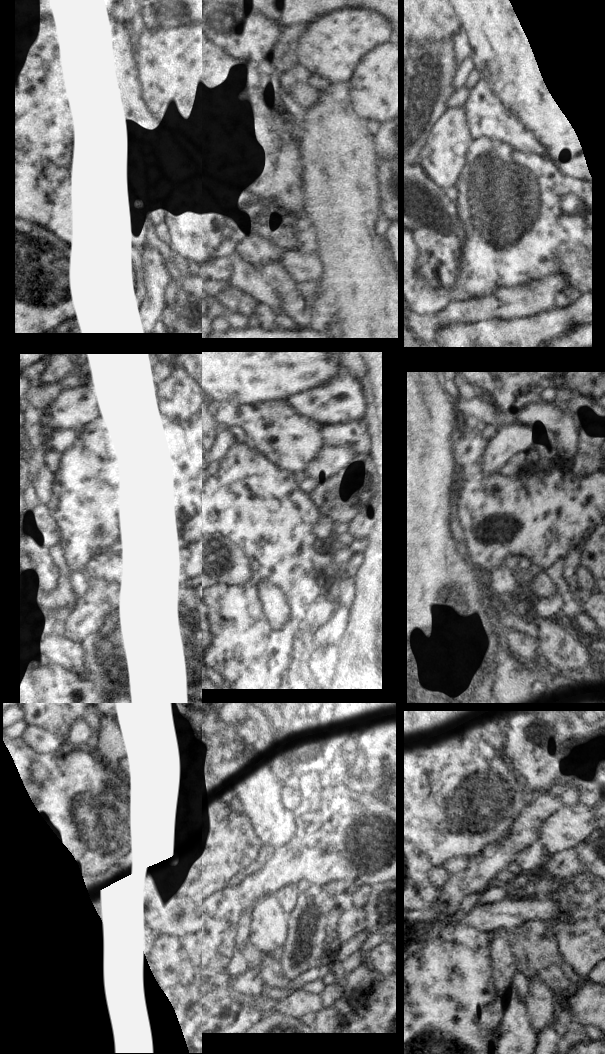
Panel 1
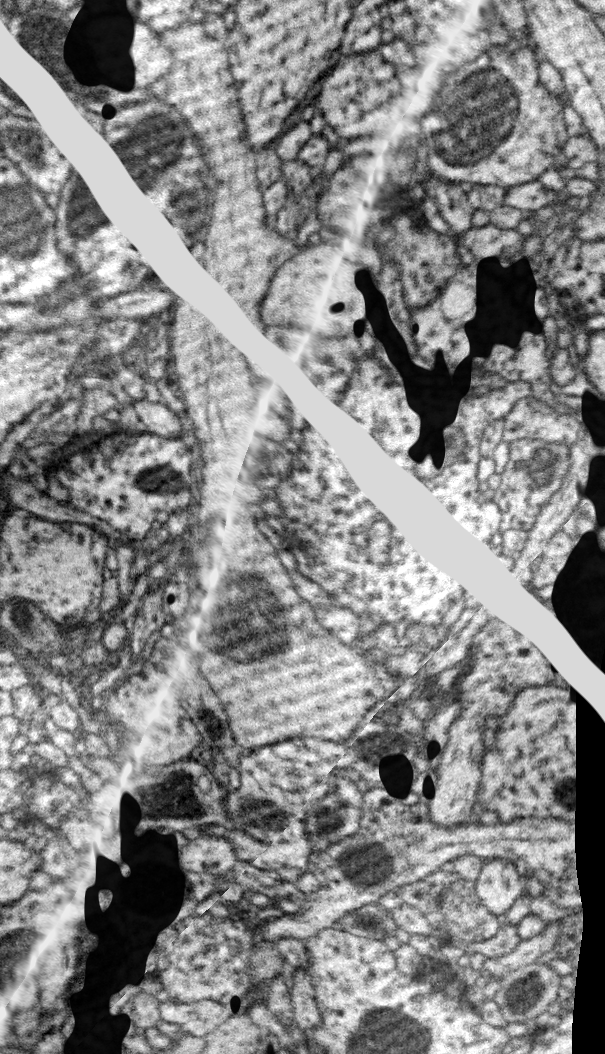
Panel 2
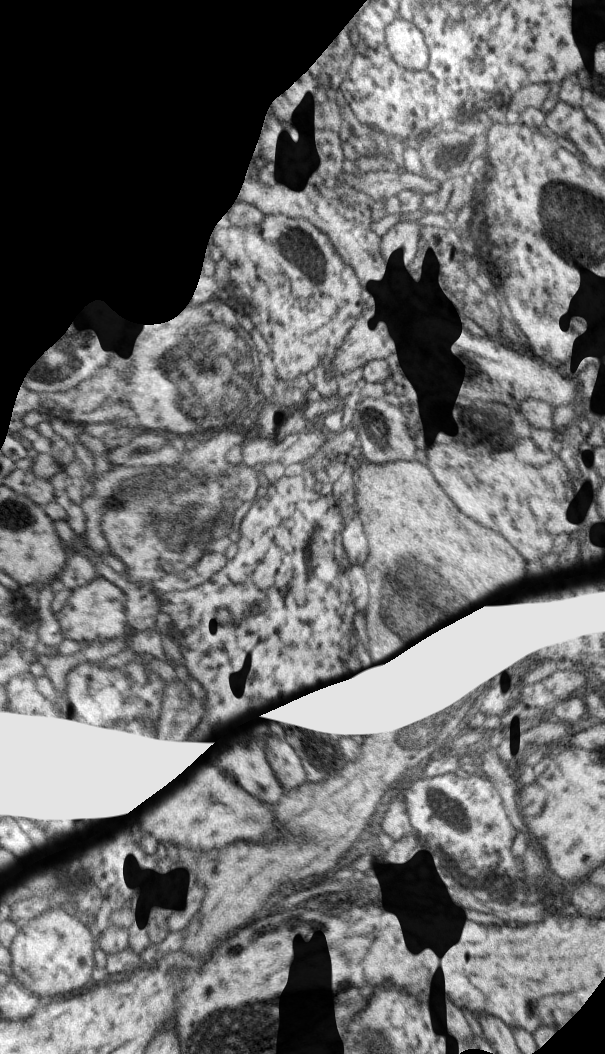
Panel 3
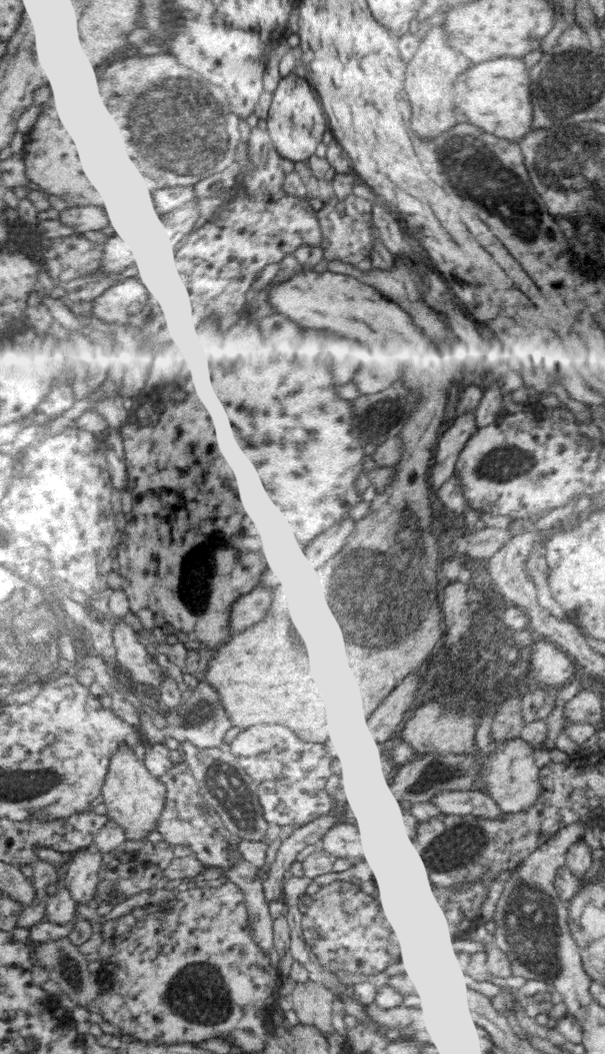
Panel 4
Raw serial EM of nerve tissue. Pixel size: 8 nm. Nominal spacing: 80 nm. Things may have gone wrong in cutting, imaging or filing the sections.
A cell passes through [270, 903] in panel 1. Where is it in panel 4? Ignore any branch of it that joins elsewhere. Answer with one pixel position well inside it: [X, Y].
[81, 872]

